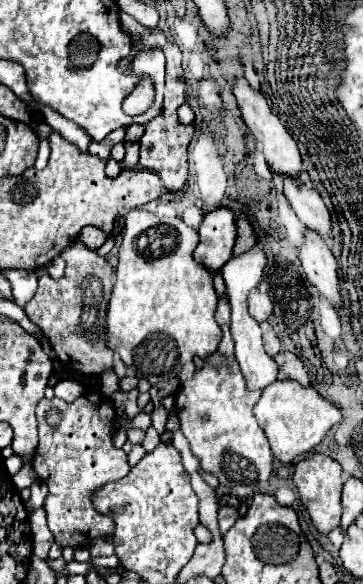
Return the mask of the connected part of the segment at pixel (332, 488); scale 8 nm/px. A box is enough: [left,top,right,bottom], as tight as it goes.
[294,453,344,535]

